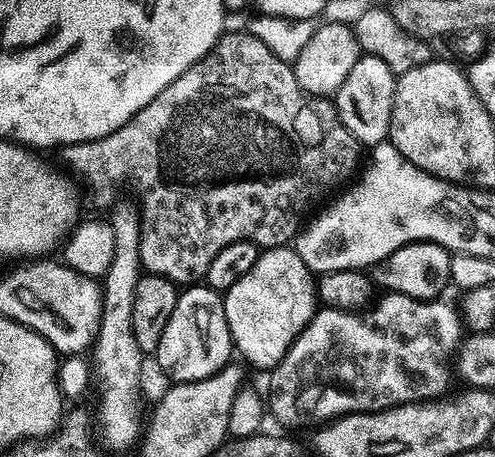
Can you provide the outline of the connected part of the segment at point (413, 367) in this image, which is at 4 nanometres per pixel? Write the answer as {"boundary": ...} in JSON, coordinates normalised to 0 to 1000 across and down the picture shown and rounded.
{"boundary":[[[780,639],[764,663],[758,659],[729,683],[713,678],[671,678],[651,674],[636,685],[624,709],[606,726],[594,748],[600,757],[780,757],[776,783],[764,783],[764,796],[752,796],[747,810],[764,823],[743,823],[743,871],[758,897],[790,897],[796,888],[824,888],[836,880],[873,880],[895,869],[909,845],[909,790],[919,790],[923,770],[937,744],[937,705],[923,672],[895,656],[855,656],[826,652],[814,643]]]}

